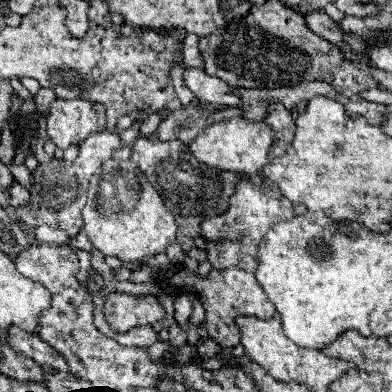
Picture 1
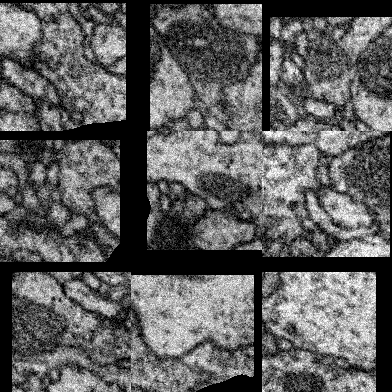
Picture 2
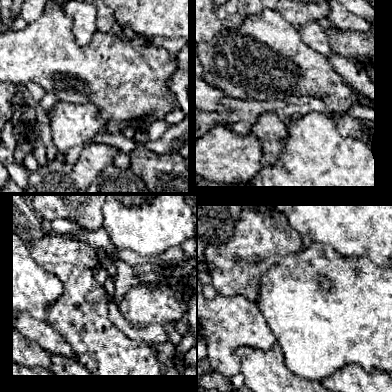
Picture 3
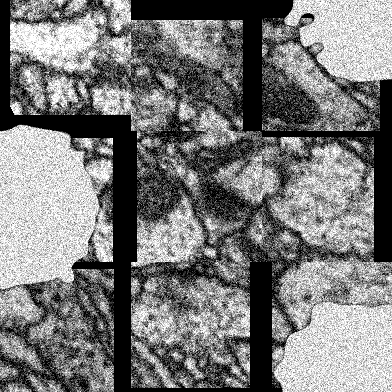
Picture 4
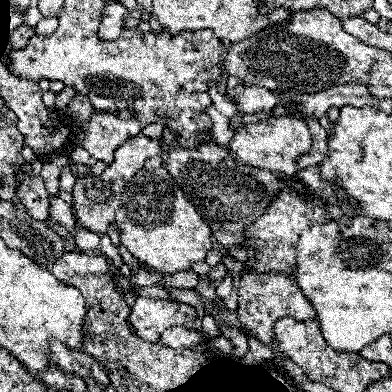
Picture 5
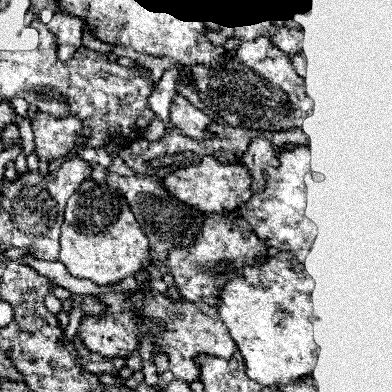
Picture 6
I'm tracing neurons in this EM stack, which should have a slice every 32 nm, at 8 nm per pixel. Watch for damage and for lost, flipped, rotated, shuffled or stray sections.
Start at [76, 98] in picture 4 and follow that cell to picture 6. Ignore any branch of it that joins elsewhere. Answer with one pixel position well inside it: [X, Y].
[3, 115]

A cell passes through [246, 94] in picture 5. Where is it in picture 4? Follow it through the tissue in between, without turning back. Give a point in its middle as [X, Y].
[210, 125]

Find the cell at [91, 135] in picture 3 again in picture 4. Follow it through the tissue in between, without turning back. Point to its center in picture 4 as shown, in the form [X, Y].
[114, 101]

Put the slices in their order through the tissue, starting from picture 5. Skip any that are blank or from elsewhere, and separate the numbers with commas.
5, 2, 1, 3, 6, 4

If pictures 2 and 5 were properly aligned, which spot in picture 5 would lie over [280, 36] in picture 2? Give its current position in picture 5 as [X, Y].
[42, 169]

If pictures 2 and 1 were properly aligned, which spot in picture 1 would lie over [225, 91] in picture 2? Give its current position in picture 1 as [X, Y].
[209, 226]

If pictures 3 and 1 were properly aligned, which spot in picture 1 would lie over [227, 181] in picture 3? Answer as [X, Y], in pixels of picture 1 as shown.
[237, 171]

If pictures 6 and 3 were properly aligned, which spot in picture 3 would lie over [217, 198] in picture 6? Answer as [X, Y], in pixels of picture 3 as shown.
[227, 171]

